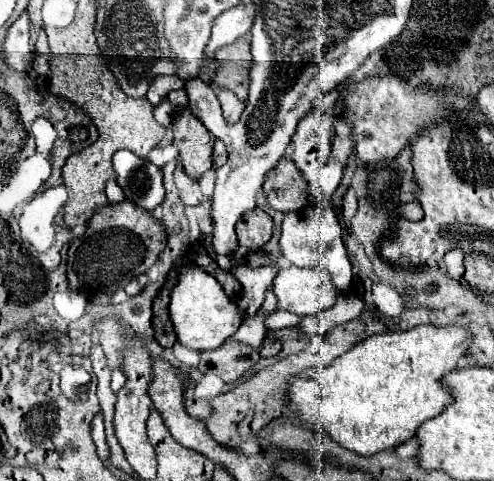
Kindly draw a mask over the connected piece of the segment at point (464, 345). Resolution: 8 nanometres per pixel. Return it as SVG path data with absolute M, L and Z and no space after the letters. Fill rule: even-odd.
M422 324L404 332L374 334L338 356L332 364L308 368L294 376L290 380L288 400L306 426L322 426L340 446L360 456L372 456L412 438L420 424L438 416L454 400L450 388L442 384L442 378L446 372L458 368L458 362L466 356L470 344L472 332L466 326Z

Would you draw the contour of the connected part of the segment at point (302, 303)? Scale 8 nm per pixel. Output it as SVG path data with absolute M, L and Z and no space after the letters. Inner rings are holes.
M290 266L278 272L274 280L278 308L298 316L308 316L330 308L340 290L334 286L326 268Z

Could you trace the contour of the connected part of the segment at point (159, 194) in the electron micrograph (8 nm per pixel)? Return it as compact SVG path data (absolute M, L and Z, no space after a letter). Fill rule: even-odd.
M118 150L114 154L114 170L128 200L150 212L164 200L162 170L148 158L140 158L130 150Z

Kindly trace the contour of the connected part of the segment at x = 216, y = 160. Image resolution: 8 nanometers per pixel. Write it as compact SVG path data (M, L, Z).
M216 140L214 142L214 152L212 152L212 168L220 168L222 164L226 164L228 160L228 154L226 154L226 148L224 148L224 142L222 140Z

